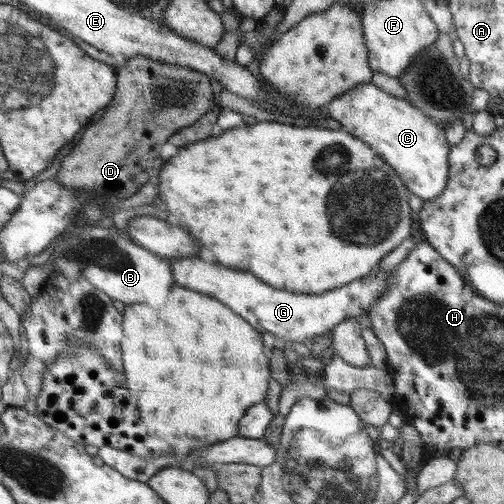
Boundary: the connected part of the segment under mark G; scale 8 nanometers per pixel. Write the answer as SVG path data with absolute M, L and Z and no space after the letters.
M207 256L174 258L170 260L170 265L173 268L175 282L180 287L196 290L219 300L260 332L268 332L276 338L296 343L312 339L314 336L324 336L342 320L356 318L358 321L360 316L368 314L372 304L389 288L391 276L390 272L382 272L376 267L366 277L345 286L322 294L304 294L266 286L266 282L254 277L254 274L224 266Z

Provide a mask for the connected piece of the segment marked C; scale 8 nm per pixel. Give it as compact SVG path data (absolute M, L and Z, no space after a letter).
M371 81L358 84L340 94L340 96L330 100L326 106L329 115L333 120L340 122L342 128L359 140L369 144L405 183L406 189L414 196L419 196L423 201L434 201L438 198L448 185L450 175L450 144L446 140L445 129L442 124L437 123L433 118L428 118L422 111L414 108L410 102L393 96L376 86Z

